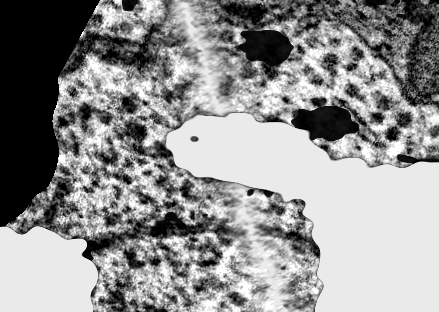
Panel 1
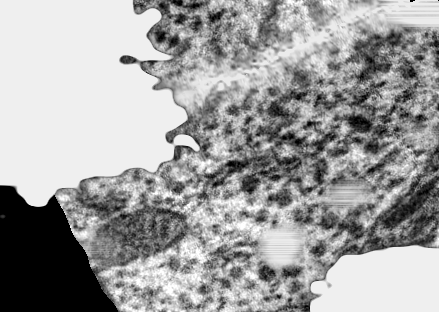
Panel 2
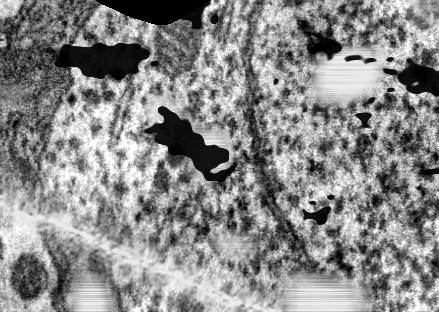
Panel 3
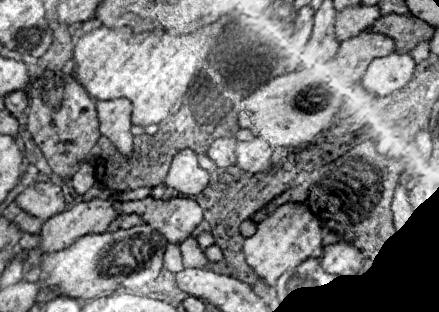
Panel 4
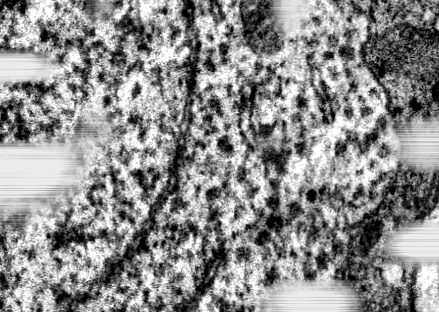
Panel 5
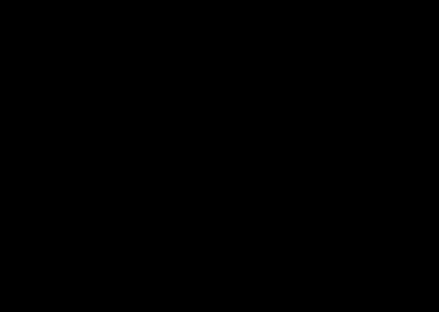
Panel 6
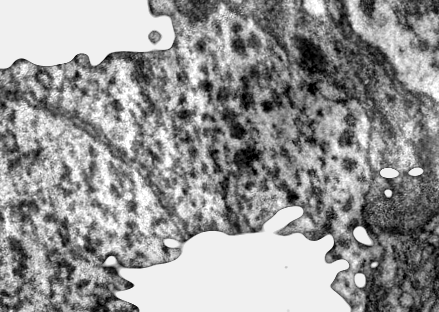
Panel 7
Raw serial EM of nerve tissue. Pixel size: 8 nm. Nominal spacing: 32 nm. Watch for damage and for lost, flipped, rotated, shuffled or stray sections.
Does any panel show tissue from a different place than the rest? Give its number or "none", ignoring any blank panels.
4

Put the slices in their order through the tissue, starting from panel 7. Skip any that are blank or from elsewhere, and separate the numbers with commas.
7, 5, 1, 3, 2

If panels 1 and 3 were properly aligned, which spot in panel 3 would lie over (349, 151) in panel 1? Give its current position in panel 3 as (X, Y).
(150, 103)

